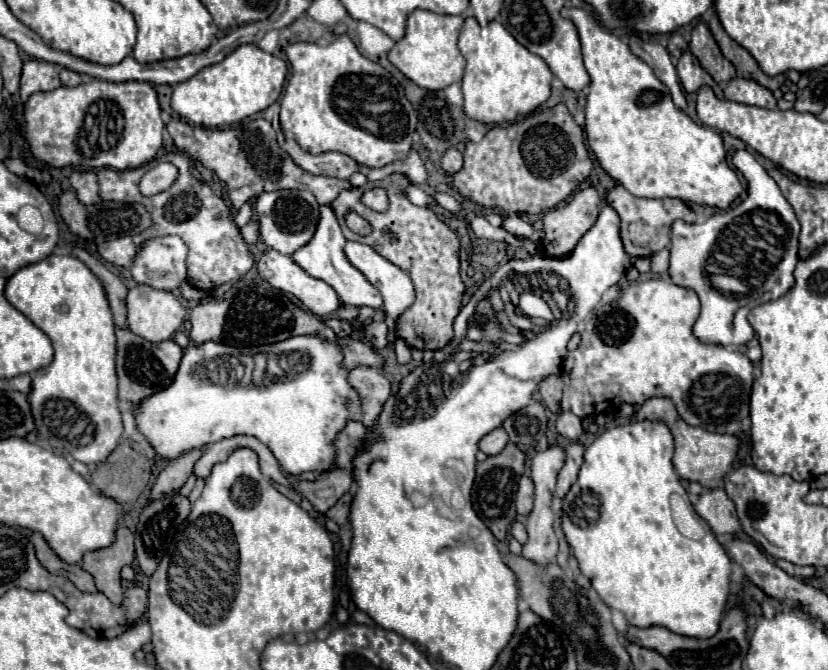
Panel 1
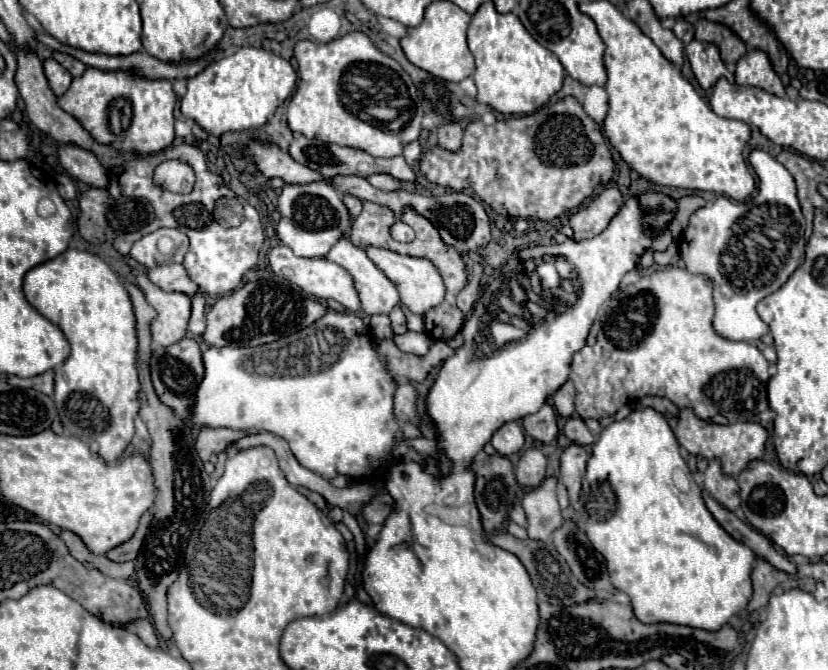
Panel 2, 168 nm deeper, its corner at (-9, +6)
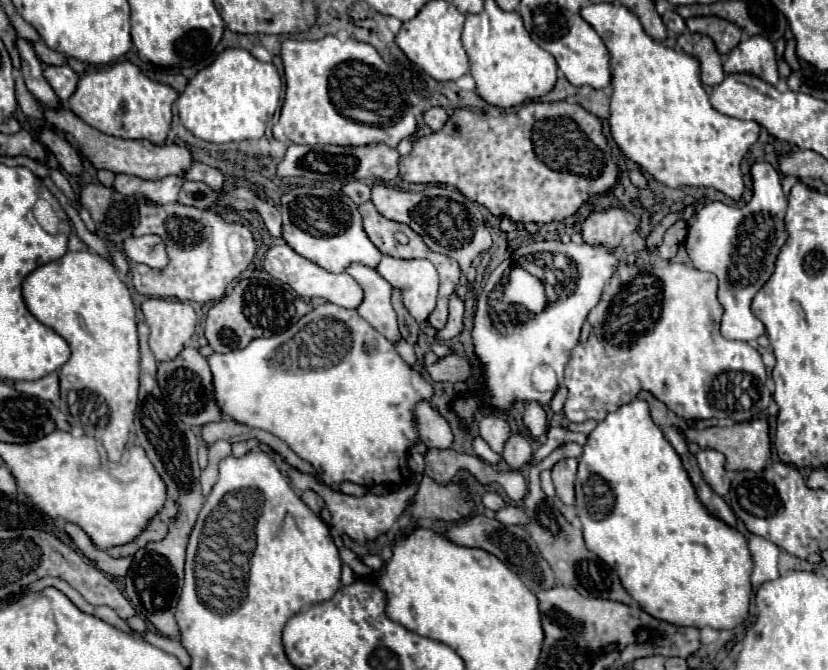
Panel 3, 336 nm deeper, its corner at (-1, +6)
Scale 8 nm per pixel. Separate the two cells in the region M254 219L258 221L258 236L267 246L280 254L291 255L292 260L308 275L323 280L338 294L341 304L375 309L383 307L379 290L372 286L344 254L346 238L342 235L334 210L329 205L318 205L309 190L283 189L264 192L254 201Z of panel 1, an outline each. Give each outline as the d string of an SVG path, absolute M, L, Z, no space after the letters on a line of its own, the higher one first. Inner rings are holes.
M283 189L264 192L255 198L253 208L260 240L267 249L277 250L284 255L293 254L310 241L320 215L318 201L309 190Z
M319 205L319 219L316 225L316 231L314 235L304 244L304 247L298 248L296 252L291 254L292 260L304 269L304 272L308 275L323 280L329 286L332 286L338 294L338 298L341 304L350 304L358 307L368 306L375 309L383 307L383 298L380 295L379 290L372 286L364 274L359 272L348 258L344 254L344 245L346 244L346 238L342 235L340 225L338 225L334 210L329 205Z

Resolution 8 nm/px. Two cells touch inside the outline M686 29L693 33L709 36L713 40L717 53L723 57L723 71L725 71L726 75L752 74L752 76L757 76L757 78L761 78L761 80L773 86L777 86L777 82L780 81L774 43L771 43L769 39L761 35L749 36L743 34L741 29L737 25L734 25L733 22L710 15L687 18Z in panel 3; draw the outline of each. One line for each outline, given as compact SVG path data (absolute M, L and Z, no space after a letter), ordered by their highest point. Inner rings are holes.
M718 16L687 18L686 29L709 36L713 40L717 53L723 58L738 46L743 37L743 32L737 25Z
M743 34L738 46L723 58L723 71L729 74L752 74L777 86L780 81L774 43L761 35Z

